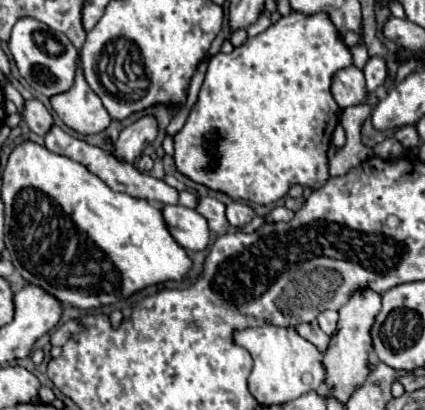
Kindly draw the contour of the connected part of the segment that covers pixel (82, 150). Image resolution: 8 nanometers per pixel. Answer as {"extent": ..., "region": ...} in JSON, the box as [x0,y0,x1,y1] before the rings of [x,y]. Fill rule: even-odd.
{"extent":[44,125,178,205],"region":[[[54,125],[46,137],[44,137],[44,145],[46,149],[50,149],[52,153],[58,153],[58,155],[64,155],[64,157],[70,157],[72,161],[76,163],[82,163],[90,173],[98,175],[110,189],[114,191],[122,191],[122,193],[128,193],[132,197],[138,197],[138,199],[146,199],[146,201],[152,201],[152,203],[160,203],[160,205],[176,205],[178,203],[178,191],[174,187],[170,187],[166,181],[162,179],[156,179],[148,173],[140,173],[132,163],[126,163],[122,159],[118,159],[114,153],[108,153],[96,145],[90,145],[86,143],[84,139],[76,139],[72,135],[68,135],[66,131],[62,131],[58,125]]]}

